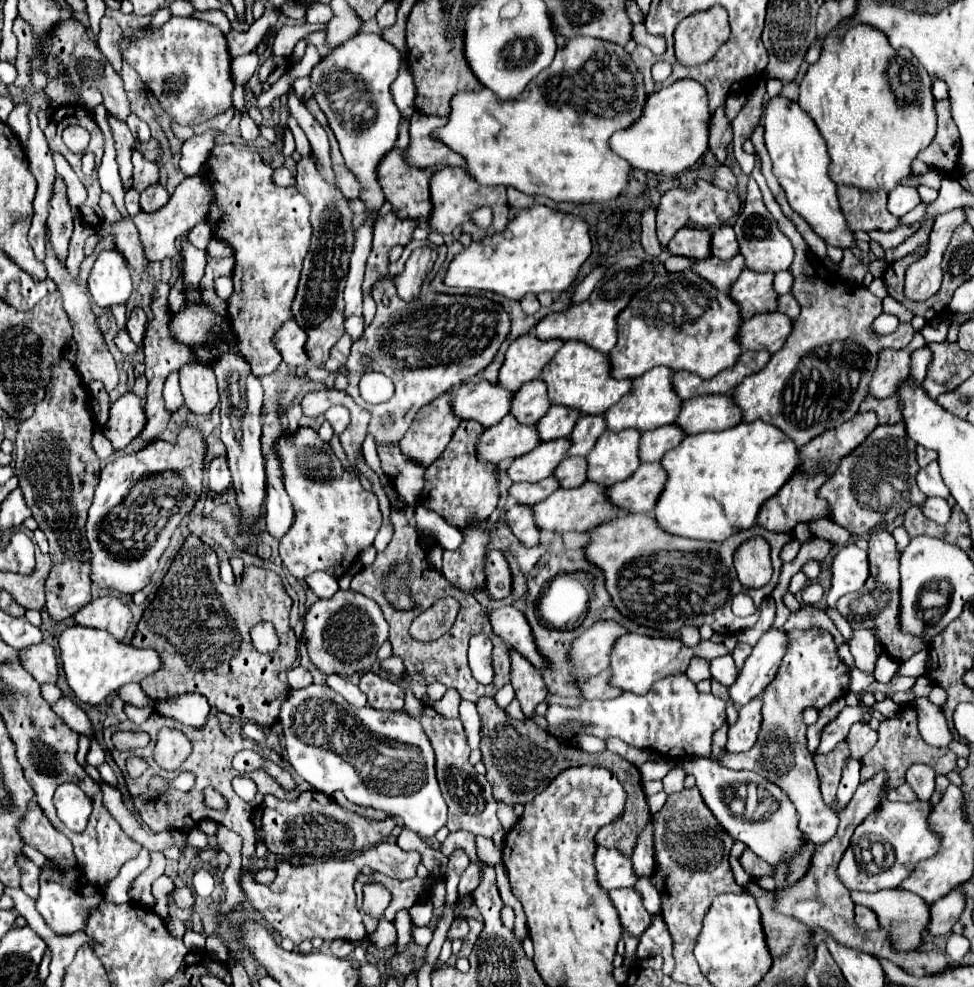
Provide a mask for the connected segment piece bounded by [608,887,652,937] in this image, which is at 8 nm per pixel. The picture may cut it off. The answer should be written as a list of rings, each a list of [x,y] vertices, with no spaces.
[[[634,887],[632,889],[616,889],[616,891],[610,891],[608,895],[618,909],[622,927],[628,933],[640,937],[652,921],[652,915],[642,905],[642,895]]]

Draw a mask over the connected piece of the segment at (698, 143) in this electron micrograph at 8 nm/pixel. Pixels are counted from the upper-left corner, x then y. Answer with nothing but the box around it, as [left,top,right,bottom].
[610,79,712,175]

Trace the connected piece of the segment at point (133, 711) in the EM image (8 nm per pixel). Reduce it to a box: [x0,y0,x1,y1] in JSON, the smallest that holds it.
[124,704,153,725]

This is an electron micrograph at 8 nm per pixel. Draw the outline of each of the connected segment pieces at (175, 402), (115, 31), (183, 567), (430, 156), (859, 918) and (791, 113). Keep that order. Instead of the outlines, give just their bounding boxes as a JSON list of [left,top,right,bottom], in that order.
[[164,373,182,409],[98,17,122,71],[132,535,298,727],[406,113,464,167],[854,905,878,931],[764,95,854,249]]

